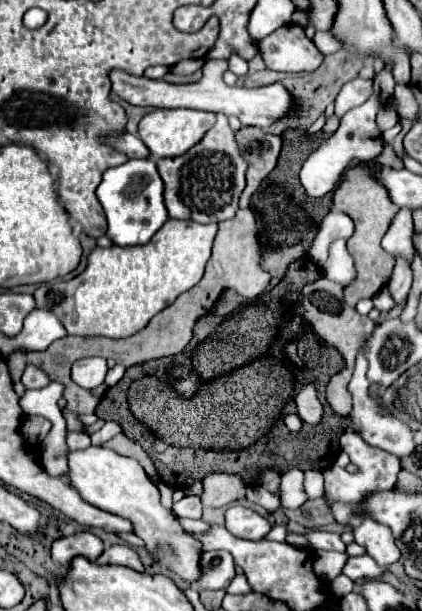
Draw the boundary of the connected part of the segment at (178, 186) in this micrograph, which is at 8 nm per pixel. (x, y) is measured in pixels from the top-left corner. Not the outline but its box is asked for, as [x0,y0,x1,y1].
[156,115,246,223]

